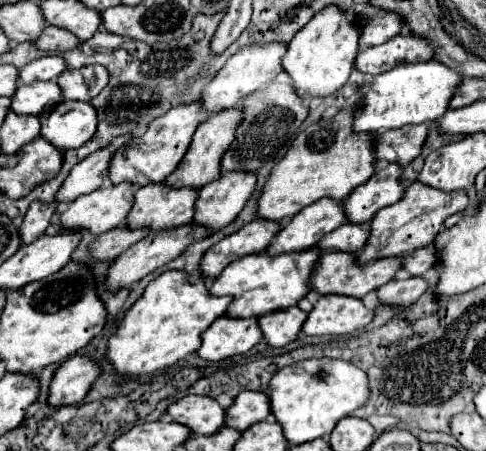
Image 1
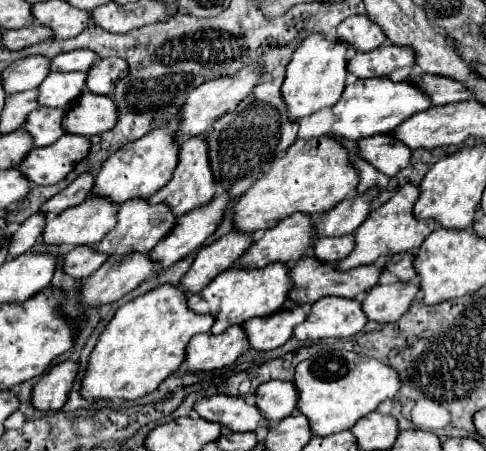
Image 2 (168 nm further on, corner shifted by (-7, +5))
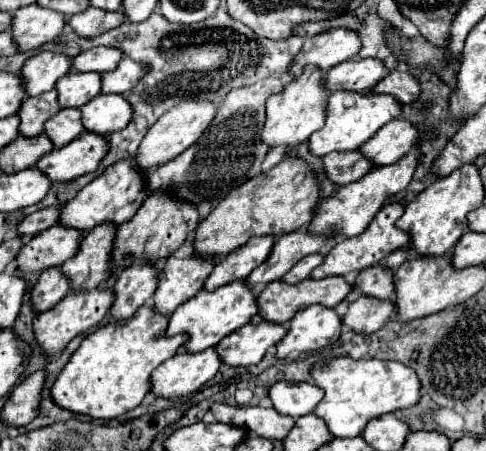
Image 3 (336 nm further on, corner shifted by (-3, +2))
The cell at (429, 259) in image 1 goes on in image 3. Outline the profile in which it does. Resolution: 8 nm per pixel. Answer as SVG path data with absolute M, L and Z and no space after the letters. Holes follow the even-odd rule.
M372 265L364 271L360 271L354 287L362 289L364 295L368 297L378 297L378 299L396 299L396 291L392 287L392 269Z

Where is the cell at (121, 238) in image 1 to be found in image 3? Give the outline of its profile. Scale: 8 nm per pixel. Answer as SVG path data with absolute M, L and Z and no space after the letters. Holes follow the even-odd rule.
M48 267L48 271L40 273L40 279L32 289L30 301L34 303L36 311L48 311L66 293L68 293L68 279L60 275L60 267Z

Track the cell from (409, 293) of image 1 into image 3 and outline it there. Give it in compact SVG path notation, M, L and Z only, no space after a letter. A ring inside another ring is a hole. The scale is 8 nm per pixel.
M362 295L360 299L350 303L348 313L344 315L342 321L356 333L376 333L386 325L390 313L394 311L396 311L394 301L368 299L366 295Z

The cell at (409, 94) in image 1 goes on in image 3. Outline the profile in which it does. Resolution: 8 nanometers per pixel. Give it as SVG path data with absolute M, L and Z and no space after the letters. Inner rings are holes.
M334 91L328 101L328 115L326 125L310 135L310 151L324 157L332 151L348 151L358 149L364 145L384 123L390 123L392 119L398 119L402 113L402 105L396 97L374 93L374 91Z

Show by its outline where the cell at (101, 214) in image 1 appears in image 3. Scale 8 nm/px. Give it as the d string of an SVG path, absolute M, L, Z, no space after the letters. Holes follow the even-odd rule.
M60 223L34 235L20 249L16 257L18 267L24 271L42 271L64 263L64 259L70 259L76 253L76 247L80 247L80 235L84 233Z

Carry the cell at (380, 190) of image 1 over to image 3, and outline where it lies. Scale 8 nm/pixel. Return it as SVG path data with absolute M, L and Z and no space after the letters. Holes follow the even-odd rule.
M304 229L282 235L276 241L270 257L260 267L256 267L246 281L250 287L256 287L256 285L266 285L270 281L282 279L292 269L292 265L300 261L304 255L318 253L322 247L334 241L336 239L316 239L316 235L304 235Z

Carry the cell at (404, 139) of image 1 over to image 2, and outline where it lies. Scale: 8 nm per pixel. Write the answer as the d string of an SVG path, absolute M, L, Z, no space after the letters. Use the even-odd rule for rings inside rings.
M370 136L358 142L360 158L372 164L376 170L380 170L386 176L394 176L398 170L406 168L412 156L410 148L404 148L404 144L390 140L390 136Z

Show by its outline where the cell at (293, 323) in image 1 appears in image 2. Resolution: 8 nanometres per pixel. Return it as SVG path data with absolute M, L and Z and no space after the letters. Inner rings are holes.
M296 306L292 310L274 312L272 316L260 316L256 320L248 320L248 324L242 324L242 330L252 350L266 352L290 340L292 330L304 320L306 310L302 306Z

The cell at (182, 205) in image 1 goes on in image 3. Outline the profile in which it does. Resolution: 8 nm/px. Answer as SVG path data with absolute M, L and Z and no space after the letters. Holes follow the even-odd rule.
M104 221L102 225L94 227L86 233L86 237L80 243L78 253L62 263L62 273L72 281L72 291L84 291L84 289L96 289L112 271L108 271L108 265L112 267L112 243L116 237L118 227L112 221Z

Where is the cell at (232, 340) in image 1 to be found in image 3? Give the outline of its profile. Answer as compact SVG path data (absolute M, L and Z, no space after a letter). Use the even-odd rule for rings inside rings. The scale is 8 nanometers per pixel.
M180 349L172 359L164 361L152 373L152 393L156 397L182 397L198 391L206 381L210 381L218 367L222 365L216 349L190 353Z

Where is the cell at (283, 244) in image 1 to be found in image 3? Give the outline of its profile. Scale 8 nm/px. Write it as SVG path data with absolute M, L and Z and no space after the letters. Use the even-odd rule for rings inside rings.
M272 235L254 237L244 247L222 257L216 263L210 277L206 279L204 289L214 291L216 287L222 287L236 279L246 279L252 273L252 269L256 269L260 263L264 263L264 259L268 259L268 251L272 251L274 241L276 241L276 237L272 237Z

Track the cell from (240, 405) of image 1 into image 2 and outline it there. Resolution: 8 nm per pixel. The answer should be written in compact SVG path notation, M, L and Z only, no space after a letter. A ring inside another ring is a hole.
M268 380L258 386L256 404L272 424L278 424L298 408L298 390L294 382Z

